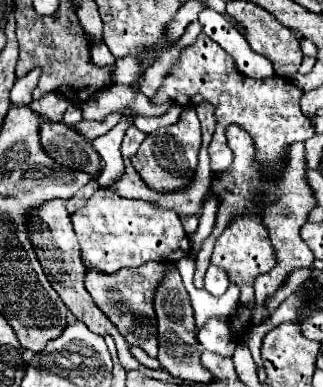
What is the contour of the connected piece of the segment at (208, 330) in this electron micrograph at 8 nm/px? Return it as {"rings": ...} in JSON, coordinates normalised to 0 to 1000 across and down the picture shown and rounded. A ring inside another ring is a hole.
{"rings":[[[650,822],[632,848],[613,858],[613,884],[625,899],[712,925],[724,915],[731,884],[712,868],[712,848],[700,842],[706,822]]]}

